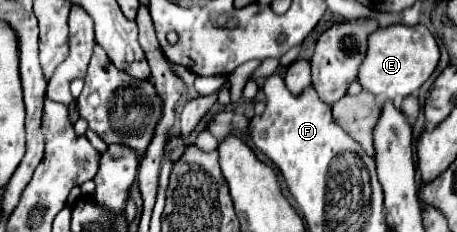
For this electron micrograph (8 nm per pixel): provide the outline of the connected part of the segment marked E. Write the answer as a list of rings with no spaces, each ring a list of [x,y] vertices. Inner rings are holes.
[[[390,25],[386,29],[378,29],[368,37],[368,55],[360,65],[358,81],[360,85],[386,99],[408,97],[414,95],[434,73],[440,61],[440,49],[432,33],[424,25],[406,27],[406,25]]]

